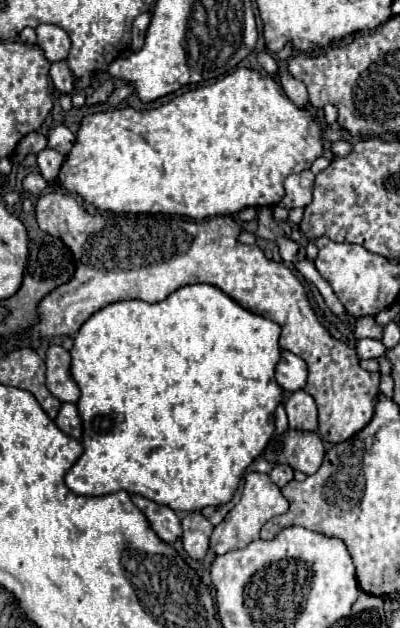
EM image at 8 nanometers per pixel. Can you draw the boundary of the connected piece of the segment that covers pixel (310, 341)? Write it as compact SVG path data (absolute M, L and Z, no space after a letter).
M51 192L39 198L37 206L37 222L43 232L49 232L51 236L61 238L73 252L77 270L75 276L55 288L51 294L47 294L39 304L39 322L31 328L31 336L39 338L51 338L51 336L73 336L81 328L81 324L95 314L97 310L105 308L111 302L119 300L145 300L145 302L161 302L171 292L175 292L181 286L187 284L213 284L221 288L225 294L229 294L233 300L237 300L243 308L257 312L281 326L279 346L291 350L293 354L301 356L307 362L309 378L305 392L309 392L319 410L319 436L331 444L339 444L353 434L357 434L375 412L375 396L379 394L379 372L369 374L359 366L359 358L355 354L355 348L349 348L345 342L335 340L329 330L319 322L317 314L311 308L311 302L307 300L305 288L299 282L299 278L279 262L269 260L263 250L253 244L241 244L237 238L243 232L243 226L235 222L231 216L215 216L207 218L205 222L189 222L179 216L169 214L157 214L157 216L145 216L145 214L89 214L83 206L77 204L77 200L71 194Z

